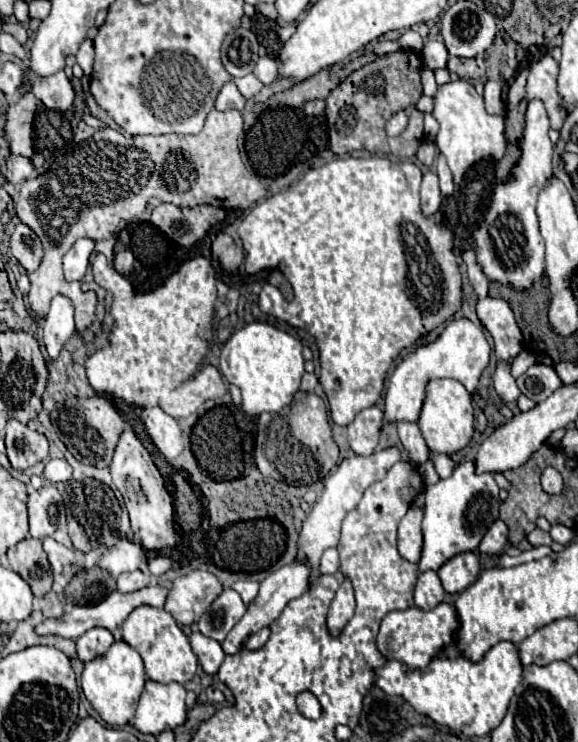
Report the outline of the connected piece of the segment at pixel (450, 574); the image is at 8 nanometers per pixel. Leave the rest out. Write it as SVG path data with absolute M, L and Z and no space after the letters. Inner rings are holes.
M461 553L447 561L437 573L447 593L461 593L471 583L475 583L479 575L479 559L475 553Z

